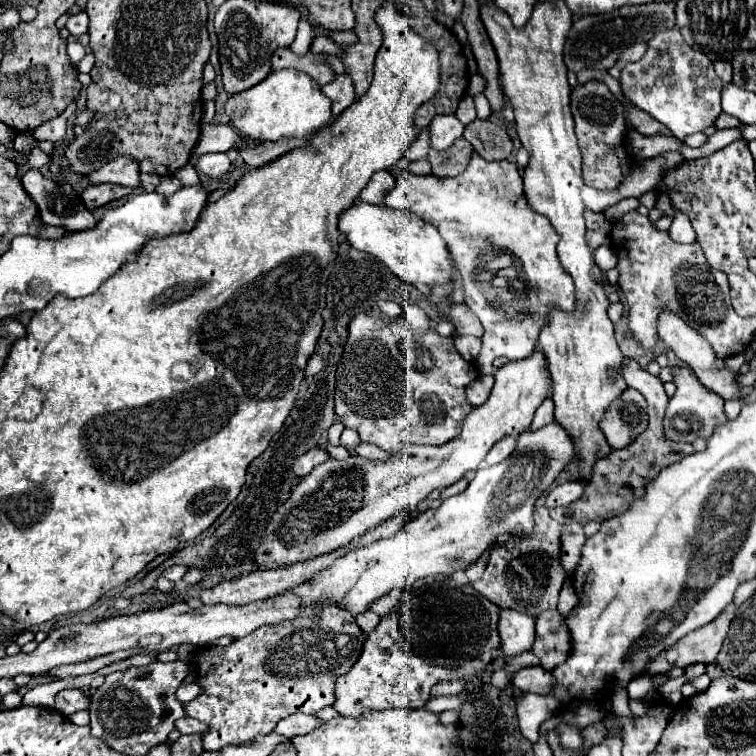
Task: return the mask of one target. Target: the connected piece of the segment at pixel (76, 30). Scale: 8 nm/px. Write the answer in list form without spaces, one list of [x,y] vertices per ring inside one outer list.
[[[81,11],[81,13],[73,15],[73,17],[69,17],[69,21],[67,21],[65,27],[69,29],[69,33],[71,33],[73,37],[79,37],[79,35],[87,33],[87,23],[89,23],[89,17],[87,17],[85,11]]]

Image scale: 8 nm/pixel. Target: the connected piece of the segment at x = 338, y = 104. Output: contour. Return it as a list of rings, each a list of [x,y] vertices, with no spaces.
[[[339,75],[333,83],[323,87],[323,93],[335,103],[335,117],[339,117],[353,101],[355,101],[355,93],[353,93],[353,81],[349,75]]]

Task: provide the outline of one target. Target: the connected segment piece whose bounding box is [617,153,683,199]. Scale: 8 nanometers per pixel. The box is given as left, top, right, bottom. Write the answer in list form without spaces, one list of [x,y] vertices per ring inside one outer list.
[[[665,153],[659,155],[655,159],[643,161],[639,167],[635,167],[629,173],[629,179],[621,181],[621,185],[617,187],[619,195],[625,197],[641,197],[643,193],[651,191],[659,179],[661,179],[661,171],[667,167],[677,167],[683,161],[683,157],[679,153]]]

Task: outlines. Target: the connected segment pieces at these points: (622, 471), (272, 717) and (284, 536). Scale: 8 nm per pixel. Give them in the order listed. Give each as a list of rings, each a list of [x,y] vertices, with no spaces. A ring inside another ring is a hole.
[[[627,357],[623,359],[623,375],[625,375],[627,385],[637,389],[649,403],[649,427],[627,449],[613,451],[607,459],[601,459],[595,463],[593,477],[585,485],[585,493],[581,499],[577,499],[565,507],[551,509],[551,517],[559,523],[571,523],[571,521],[577,521],[581,525],[585,525],[589,521],[603,523],[619,513],[625,513],[633,501],[637,501],[645,495],[645,487],[659,475],[661,469],[665,469],[673,463],[679,463],[685,455],[693,453],[691,445],[677,443],[677,441],[671,441],[665,437],[663,415],[665,415],[669,397],[665,395],[663,383],[659,381],[659,377],[647,373],[647,369],[639,367],[633,359],[627,359]]]
[[[329,605],[325,611],[317,611],[317,615],[301,615],[297,623],[259,627],[244,638],[235,639],[227,647],[197,649],[193,663],[197,667],[197,683],[203,687],[203,695],[185,703],[185,713],[193,719],[209,723],[209,731],[203,735],[205,751],[219,751],[225,745],[241,745],[257,735],[271,733],[281,719],[293,713],[313,715],[315,711],[331,705],[335,699],[335,679],[353,667],[361,655],[363,643],[365,633],[361,631],[359,643],[359,625],[355,619],[347,611]]]
[[[535,351],[531,357],[527,359],[519,359],[519,361],[509,361],[507,365],[503,365],[501,369],[495,371],[495,385],[493,391],[489,395],[489,399],[475,407],[463,421],[463,429],[461,433],[443,443],[443,445],[415,445],[415,443],[407,443],[397,455],[391,453],[391,459],[387,461],[373,461],[373,459],[365,459],[359,455],[349,455],[347,459],[327,459],[325,463],[319,463],[309,475],[305,475],[299,485],[291,491],[289,499],[283,501],[277,511],[271,515],[267,527],[265,527],[265,535],[259,543],[259,547],[255,549],[253,561],[261,567],[261,569],[279,569],[279,567],[289,567],[293,563],[301,563],[301,561],[309,561],[313,557],[331,553],[339,547],[345,547],[349,543],[355,543],[359,537],[365,535],[365,531],[379,527],[381,523],[385,523],[387,519],[391,519],[395,513],[399,511],[409,511],[413,513],[417,509],[417,505],[435,489],[445,489],[453,483],[457,483],[461,477],[465,477],[469,471],[477,471],[479,465],[483,463],[485,455],[489,453],[489,449],[501,441],[505,435],[513,435],[517,437],[519,433],[523,433],[525,429],[529,429],[533,415],[537,411],[537,407],[545,401],[547,397],[547,389],[551,385],[551,377],[549,371],[545,369],[545,355],[543,351]]]

